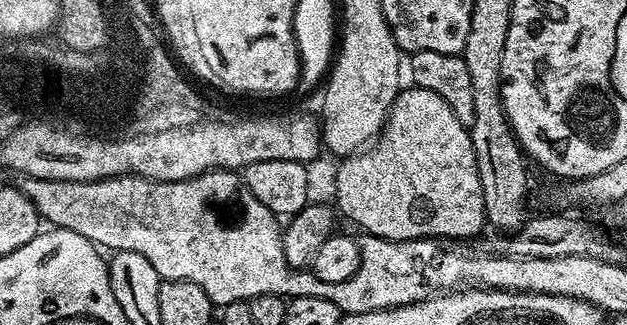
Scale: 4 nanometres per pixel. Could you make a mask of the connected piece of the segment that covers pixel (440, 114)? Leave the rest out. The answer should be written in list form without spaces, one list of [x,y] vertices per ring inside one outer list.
[[[406,86],[399,91],[394,105],[390,108],[390,115],[386,118],[386,124],[378,133],[376,139],[365,150],[359,150],[352,156],[345,157],[341,161],[338,173],[334,176],[334,196],[338,199],[336,208],[343,216],[346,215],[358,228],[363,228],[363,233],[378,236],[381,240],[424,240],[427,238],[445,238],[450,242],[462,242],[469,236],[474,236],[483,227],[487,227],[486,211],[484,210],[484,190],[480,190],[480,174],[476,170],[476,150],[472,146],[470,130],[462,125],[460,118],[452,114],[448,102],[440,98],[440,94],[432,94],[432,90]]]

